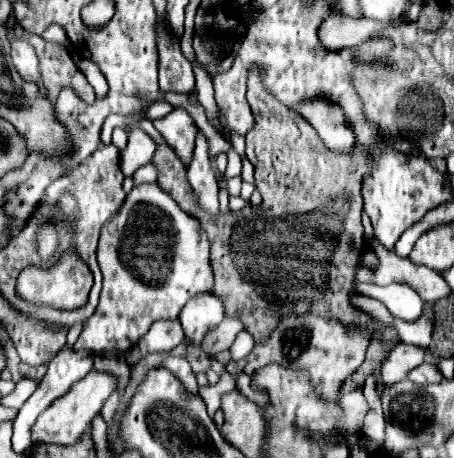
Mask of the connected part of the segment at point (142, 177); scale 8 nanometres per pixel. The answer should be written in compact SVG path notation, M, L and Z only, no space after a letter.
M146 164L140 170L136 170L136 174L132 176L134 184L142 184L142 182L156 182L156 168L154 164Z

